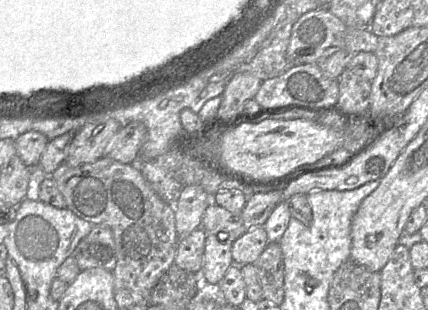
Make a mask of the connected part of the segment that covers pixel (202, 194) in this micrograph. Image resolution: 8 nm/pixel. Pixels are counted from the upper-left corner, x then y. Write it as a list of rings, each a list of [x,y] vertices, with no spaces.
[[[198,185],[182,188],[178,202],[174,206],[175,226],[178,240],[201,225],[206,208],[210,205],[210,195]]]

